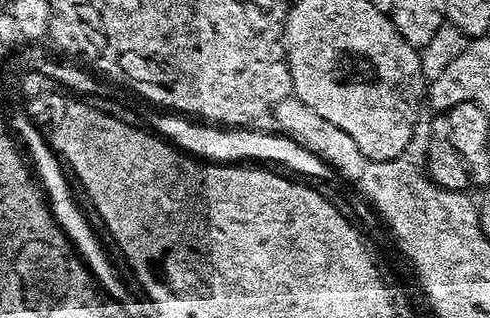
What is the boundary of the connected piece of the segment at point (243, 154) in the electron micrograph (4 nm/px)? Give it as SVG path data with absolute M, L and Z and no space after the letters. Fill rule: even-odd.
M175 113L159 114L163 115L155 116L150 126L174 146L177 146L186 154L197 155L195 157L200 160L207 160L208 162L221 165L240 161L256 161L259 163L271 161L285 165L288 168L285 168L288 172L293 171L291 173L295 175L299 173L301 175L298 176L307 179L310 179L309 177L317 177L319 179L332 178L333 172L327 163L321 161L315 154L310 153L303 146L297 145L295 141L281 133L274 133L275 135L273 135L263 131L255 131L253 127L222 127L201 121L192 121Z

